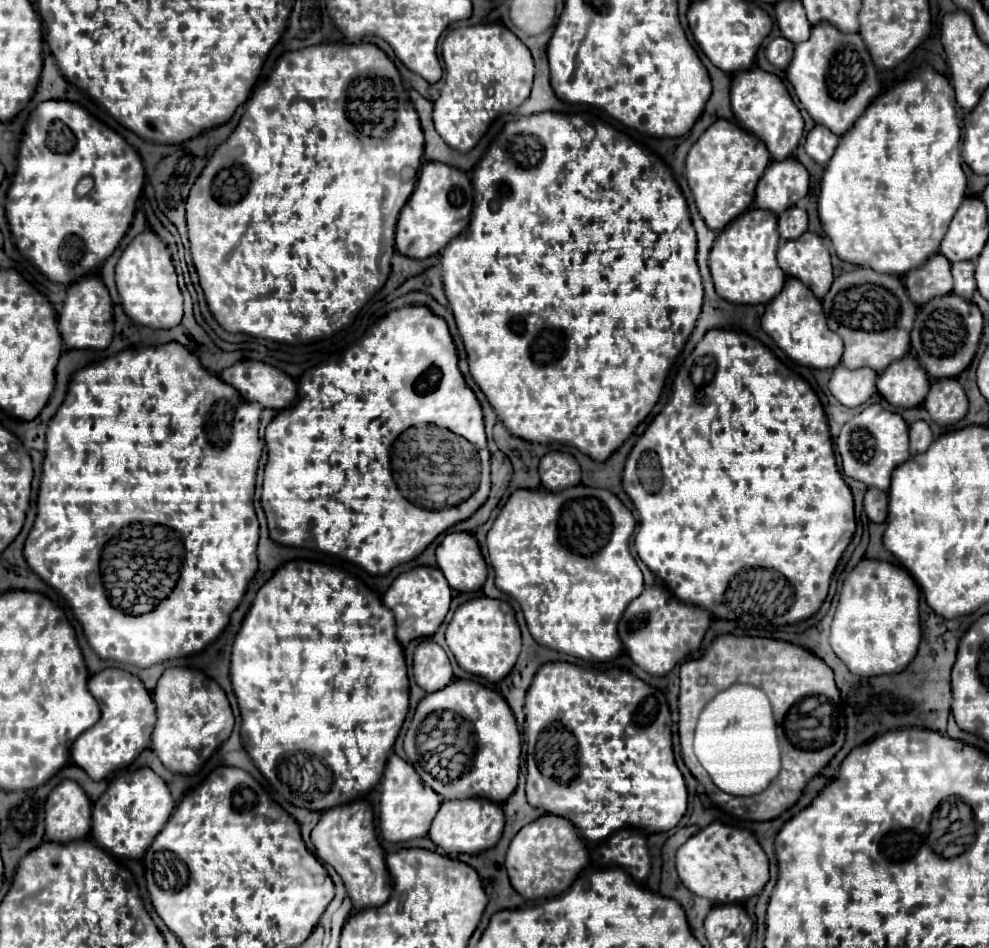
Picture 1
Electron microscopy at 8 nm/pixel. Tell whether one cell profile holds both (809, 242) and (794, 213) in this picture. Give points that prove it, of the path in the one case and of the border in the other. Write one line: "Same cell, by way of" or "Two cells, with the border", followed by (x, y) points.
Two cells, with the border (781, 241), (798, 239), (798, 237), (801, 237), (806, 231), (808, 231)

